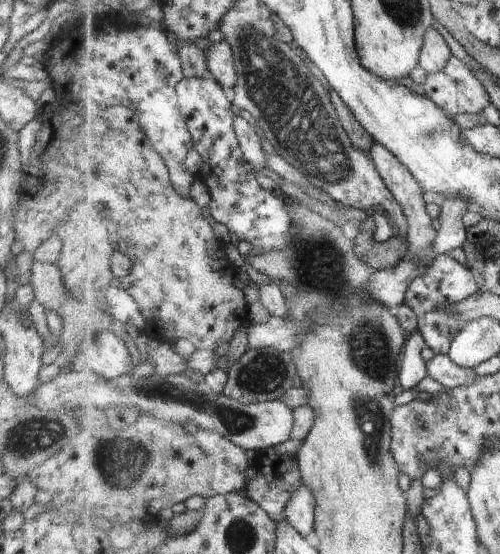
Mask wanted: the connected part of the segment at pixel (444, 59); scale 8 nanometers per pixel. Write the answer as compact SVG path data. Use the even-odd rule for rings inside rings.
M435 27L431 28L426 37L420 65L428 74L438 73L449 66L452 58L451 47L445 37Z

